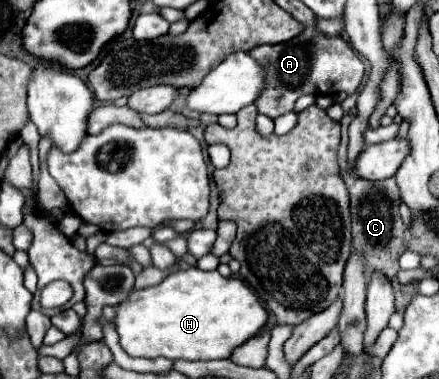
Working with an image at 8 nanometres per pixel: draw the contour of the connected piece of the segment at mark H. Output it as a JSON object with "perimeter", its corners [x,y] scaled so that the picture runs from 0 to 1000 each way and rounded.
{"perimeter":[[[453,707],[408,712],[385,723],[358,755],[303,765],[289,792],[280,792],[257,839],[257,865],[271,881],[271,902],[294,939],[312,945],[385,945],[385,950],[494,950],[522,945],[531,918],[567,897],[599,865],[608,850],[608,823],[590,802],[585,781],[563,760],[563,749],[544,734],[508,734],[494,712],[462,718]]]}

